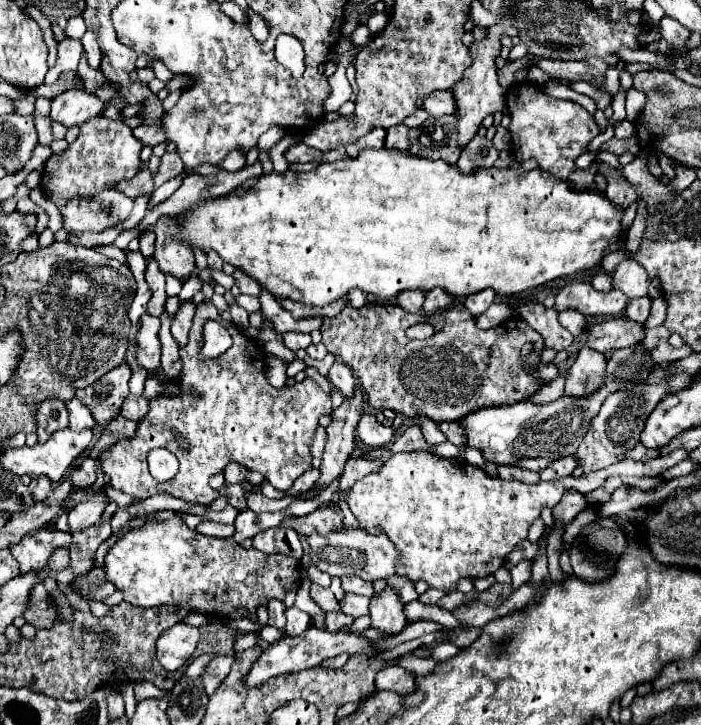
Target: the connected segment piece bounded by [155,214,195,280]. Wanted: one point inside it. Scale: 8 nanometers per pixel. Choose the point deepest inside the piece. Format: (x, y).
(172, 256)

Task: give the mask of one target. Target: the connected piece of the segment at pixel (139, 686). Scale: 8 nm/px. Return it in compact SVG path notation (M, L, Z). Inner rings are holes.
M141 681L135 683L134 694L138 702L149 697L154 698L161 698L163 696L171 697L171 691L160 689L148 681Z

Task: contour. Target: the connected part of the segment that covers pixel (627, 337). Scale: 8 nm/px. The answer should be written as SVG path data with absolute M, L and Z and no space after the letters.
M617 316L591 326L587 346L605 354L611 348L635 346L643 342L643 338L645 338L643 324L637 324L635 320L629 320L627 316Z

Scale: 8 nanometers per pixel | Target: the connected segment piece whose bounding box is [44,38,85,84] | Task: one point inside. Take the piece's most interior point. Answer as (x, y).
(69, 51)

